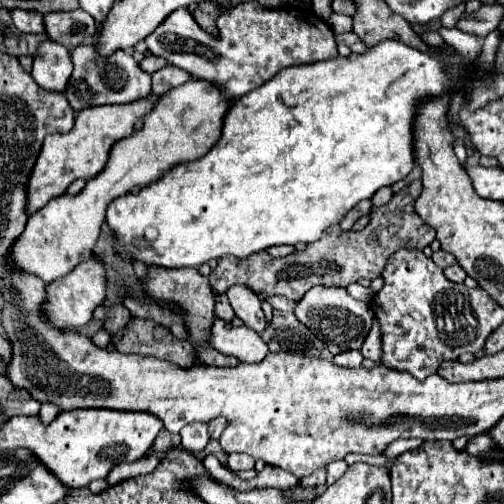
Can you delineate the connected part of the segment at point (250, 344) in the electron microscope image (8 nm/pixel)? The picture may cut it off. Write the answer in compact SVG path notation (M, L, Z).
M215 319L211 329L211 343L217 351L237 357L241 363L259 363L269 353L267 343L261 335L253 333L249 327L233 327L221 319Z

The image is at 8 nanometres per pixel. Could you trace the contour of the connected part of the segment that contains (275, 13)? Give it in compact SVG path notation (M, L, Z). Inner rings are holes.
M257 1L240 3L223 13L216 27L219 32L216 37L205 33L191 13L181 7L173 11L157 31L147 35L145 43L153 55L163 57L167 63L189 71L197 79L221 85L229 99L241 99L241 95L261 87L283 67L337 57L333 31L311 9L267 9Z

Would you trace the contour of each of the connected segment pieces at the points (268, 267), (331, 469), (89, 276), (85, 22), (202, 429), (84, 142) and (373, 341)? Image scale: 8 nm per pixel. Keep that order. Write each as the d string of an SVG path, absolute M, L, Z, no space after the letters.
M413 181L397 195L393 195L393 199L387 205L373 209L371 221L363 231L353 229L343 231L339 225L329 227L329 231L325 231L319 241L309 243L305 249L297 249L281 259L273 259L265 251L249 255L249 259L233 259L225 255L225 259L219 259L219 265L211 271L209 283L215 293L227 293L227 289L233 285L245 285L251 287L251 291L255 291L261 299L283 295L287 299L301 301L303 295L315 285L347 287L349 283L357 281L373 281L375 277L381 275L385 261L395 251L399 249L423 251L435 239L433 227L423 223L413 207L421 191L423 191L421 181Z
M333 461L329 467L327 467L327 485L333 485L347 469L347 463L345 461Z
M91 255L85 263L79 263L69 275L55 279L53 283L47 285L47 303L45 303L45 313L49 321L59 327L59 329L77 329L83 327L95 307L105 305L107 301L107 273L103 267L103 261L97 255Z
M83 9L47 13L43 19L49 39L61 43L69 51L83 43L91 43L97 29L93 17L89 17Z
M191 423L191 425L185 425L181 429L181 443L183 443L183 449L187 451L203 451L207 447L207 443L211 441L209 437L209 429L205 423Z
M151 95L149 99L141 99L129 105L91 107L75 115L75 127L69 133L49 135L43 141L39 159L27 183L29 213L35 213L37 209L45 207L53 197L63 195L73 181L77 179L87 181L99 175L105 169L105 163L109 161L109 151L113 149L113 143L129 137L135 131L137 119L143 119L149 113L149 109L153 109L153 103L157 103L157 97Z
M373 321L373 329L367 335L367 339L365 339L363 347L361 347L361 353L363 353L365 359L375 361L375 365L383 365L381 363L381 331L379 331L377 321Z

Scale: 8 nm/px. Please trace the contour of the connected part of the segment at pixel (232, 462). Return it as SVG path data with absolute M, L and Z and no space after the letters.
M231 453L227 459L227 465L231 471L249 471L255 467L255 459L249 455L241 455L241 453Z

